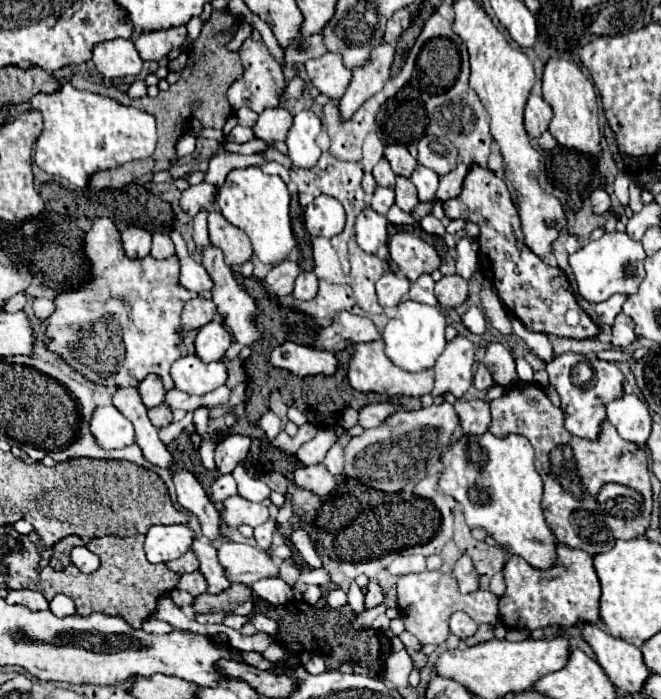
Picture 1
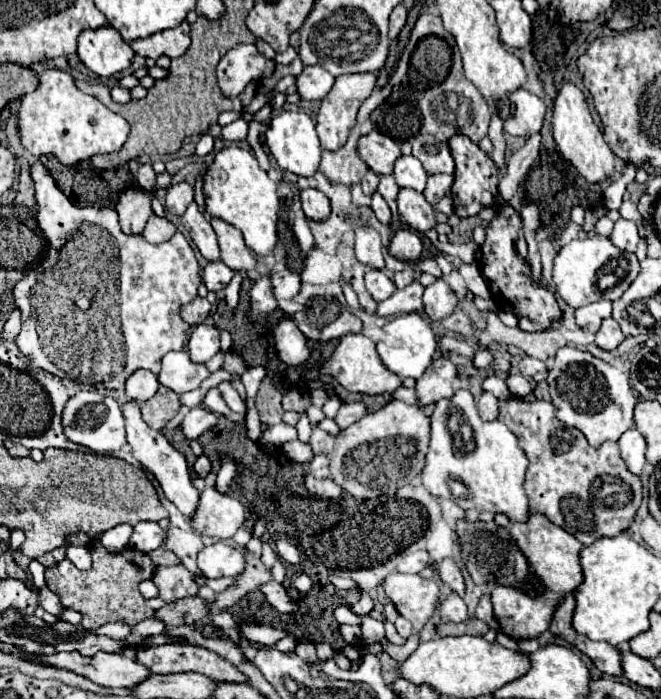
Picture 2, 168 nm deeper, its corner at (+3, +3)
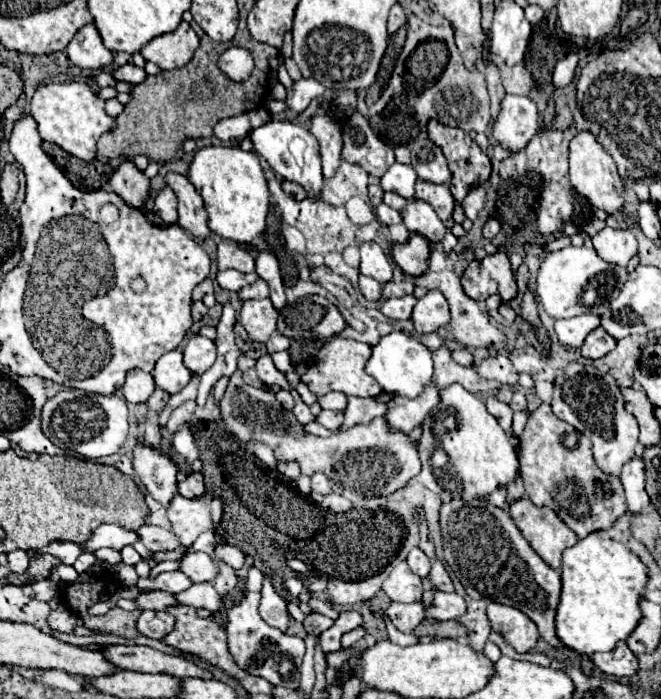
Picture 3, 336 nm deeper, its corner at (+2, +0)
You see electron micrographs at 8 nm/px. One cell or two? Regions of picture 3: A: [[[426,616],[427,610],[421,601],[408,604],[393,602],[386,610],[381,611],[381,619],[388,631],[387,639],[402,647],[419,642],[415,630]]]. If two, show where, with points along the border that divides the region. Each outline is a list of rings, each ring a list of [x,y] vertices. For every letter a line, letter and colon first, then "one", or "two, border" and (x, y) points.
A: two, border (385, 610), (384, 612), (397, 630), (414, 634)

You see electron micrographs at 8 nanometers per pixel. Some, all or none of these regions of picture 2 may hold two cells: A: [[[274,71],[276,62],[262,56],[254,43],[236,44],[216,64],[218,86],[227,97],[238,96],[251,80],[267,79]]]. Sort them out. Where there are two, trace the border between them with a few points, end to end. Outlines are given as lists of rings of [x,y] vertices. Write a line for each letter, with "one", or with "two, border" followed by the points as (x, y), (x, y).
A: one

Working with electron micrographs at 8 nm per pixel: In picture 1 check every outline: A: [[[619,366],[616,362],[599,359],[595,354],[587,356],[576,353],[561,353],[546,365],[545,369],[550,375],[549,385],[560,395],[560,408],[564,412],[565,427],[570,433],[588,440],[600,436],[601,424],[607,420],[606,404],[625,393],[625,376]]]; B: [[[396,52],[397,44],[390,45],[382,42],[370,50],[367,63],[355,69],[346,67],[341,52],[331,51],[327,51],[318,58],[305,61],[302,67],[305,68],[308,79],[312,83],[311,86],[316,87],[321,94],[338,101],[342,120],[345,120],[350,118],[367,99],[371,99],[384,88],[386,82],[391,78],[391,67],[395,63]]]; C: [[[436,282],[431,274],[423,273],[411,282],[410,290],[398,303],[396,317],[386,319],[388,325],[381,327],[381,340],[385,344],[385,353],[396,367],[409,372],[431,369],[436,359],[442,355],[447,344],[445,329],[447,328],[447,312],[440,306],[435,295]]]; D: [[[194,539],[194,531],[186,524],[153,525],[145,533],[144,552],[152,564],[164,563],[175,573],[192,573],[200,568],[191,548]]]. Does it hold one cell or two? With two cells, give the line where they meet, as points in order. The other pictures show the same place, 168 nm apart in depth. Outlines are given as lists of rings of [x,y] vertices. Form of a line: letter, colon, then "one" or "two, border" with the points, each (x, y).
A: one
B: two, border (353, 69), (350, 82), (338, 101)
C: two, border (403, 300), (410, 299), (439, 306)
D: two, border (191, 548), (180, 556), (164, 563)

